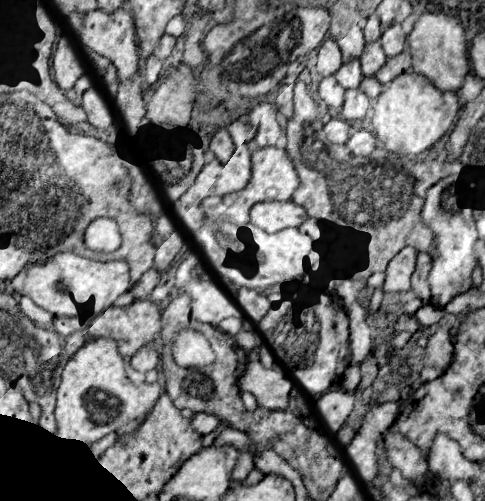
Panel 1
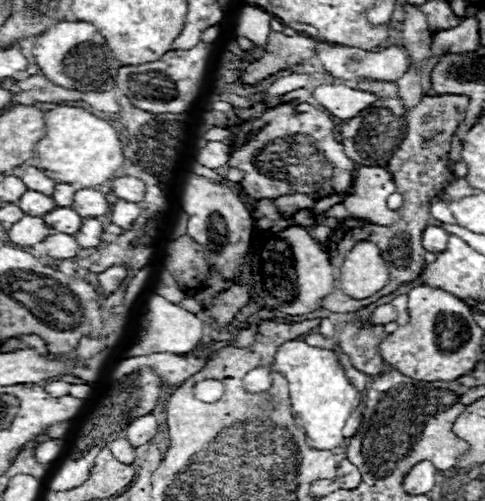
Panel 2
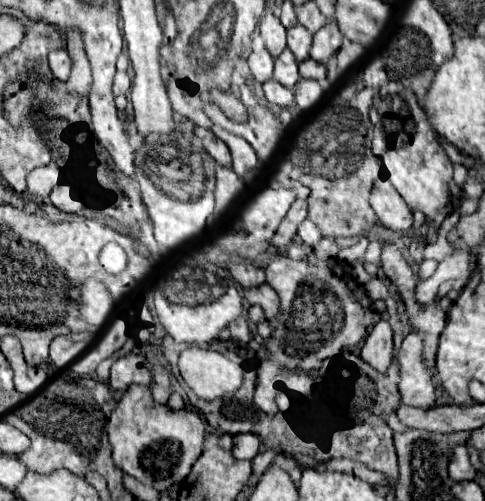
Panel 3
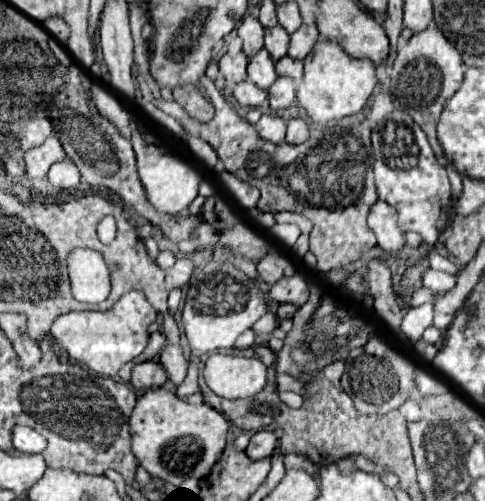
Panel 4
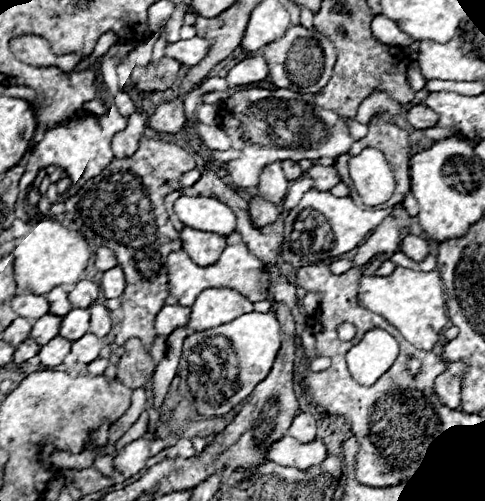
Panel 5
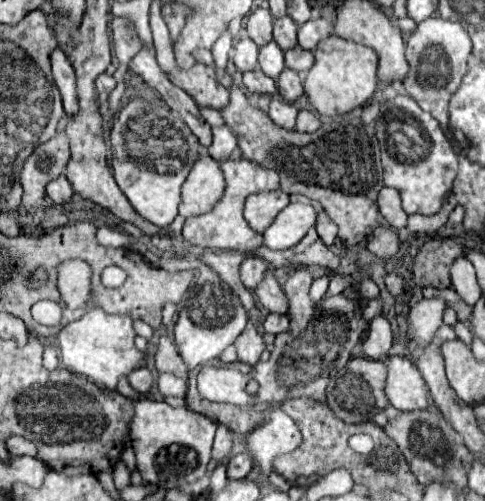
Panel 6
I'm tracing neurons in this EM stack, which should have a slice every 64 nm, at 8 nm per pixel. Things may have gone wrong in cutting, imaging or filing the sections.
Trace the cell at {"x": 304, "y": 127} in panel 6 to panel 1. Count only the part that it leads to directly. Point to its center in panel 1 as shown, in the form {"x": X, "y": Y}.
{"x": 363, "y": 144}

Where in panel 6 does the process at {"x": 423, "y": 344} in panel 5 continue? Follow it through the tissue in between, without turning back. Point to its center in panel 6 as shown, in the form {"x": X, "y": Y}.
{"x": 101, "y": 347}

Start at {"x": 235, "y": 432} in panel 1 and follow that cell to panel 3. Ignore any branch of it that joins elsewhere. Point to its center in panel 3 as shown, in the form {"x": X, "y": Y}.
{"x": 261, "y": 462}

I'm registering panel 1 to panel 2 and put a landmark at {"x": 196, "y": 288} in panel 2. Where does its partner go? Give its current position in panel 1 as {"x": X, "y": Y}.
{"x": 201, "y": 211}

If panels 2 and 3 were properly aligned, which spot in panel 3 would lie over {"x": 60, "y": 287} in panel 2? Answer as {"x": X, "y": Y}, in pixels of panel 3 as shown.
{"x": 223, "y": 59}

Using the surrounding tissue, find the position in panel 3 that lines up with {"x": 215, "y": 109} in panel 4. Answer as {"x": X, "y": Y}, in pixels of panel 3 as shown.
{"x": 248, "y": 107}

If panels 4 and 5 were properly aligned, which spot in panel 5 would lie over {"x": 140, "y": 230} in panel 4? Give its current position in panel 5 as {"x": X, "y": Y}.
{"x": 307, "y": 336}

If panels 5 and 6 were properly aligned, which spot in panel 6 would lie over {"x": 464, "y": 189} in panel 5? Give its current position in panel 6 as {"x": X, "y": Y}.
{"x": 161, "y": 456}

